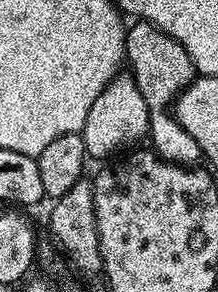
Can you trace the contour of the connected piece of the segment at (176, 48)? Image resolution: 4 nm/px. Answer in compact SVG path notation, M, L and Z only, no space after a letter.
M142 20L134 21L125 36L125 56L131 66L130 75L137 84L150 112L148 139L153 151L167 162L196 165L202 159L197 142L182 130L179 122L168 110L189 83L194 82L197 71L189 54L179 41Z

